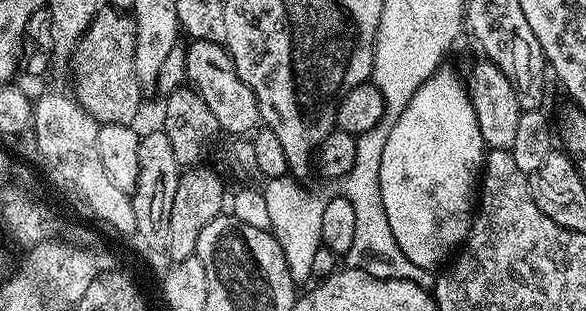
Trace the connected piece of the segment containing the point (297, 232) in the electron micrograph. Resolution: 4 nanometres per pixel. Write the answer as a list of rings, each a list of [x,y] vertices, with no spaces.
[[[291,176],[268,177],[265,184],[267,186],[264,185],[261,191],[269,211],[270,231],[285,252],[289,276],[296,284],[310,283],[313,252],[317,252],[317,248],[321,245],[319,233],[321,232],[321,212],[325,212],[324,195],[306,194],[299,187],[302,185]]]

